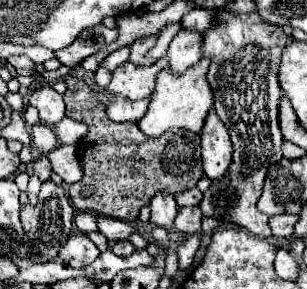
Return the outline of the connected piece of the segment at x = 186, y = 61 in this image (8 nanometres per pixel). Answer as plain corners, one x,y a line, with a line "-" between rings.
179,30
179,34
173,38
167,58
173,74
183,74
191,66
195,66
201,60
201,34
199,32
189,32
189,30

